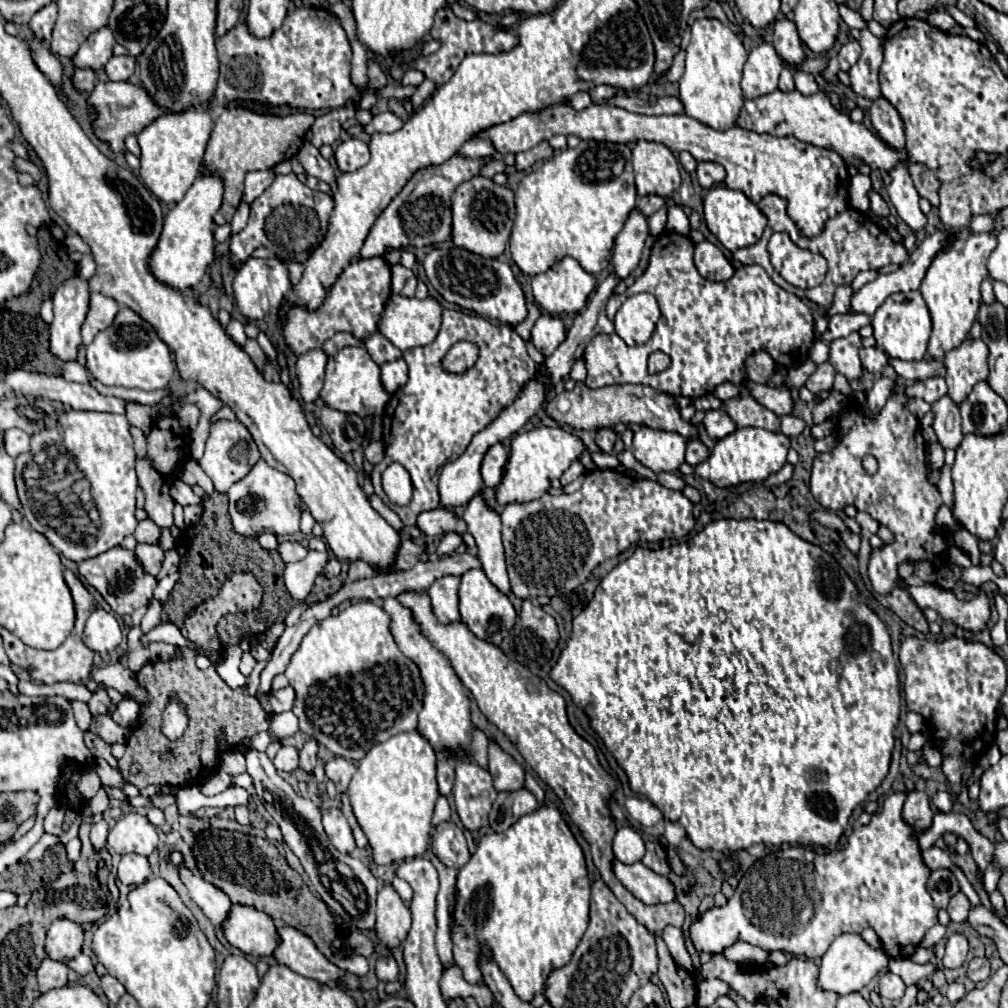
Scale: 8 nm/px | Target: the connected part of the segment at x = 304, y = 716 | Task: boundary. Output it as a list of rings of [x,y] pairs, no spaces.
[[[367,600],[357,602],[357,604],[351,604],[349,608],[341,610],[337,616],[329,616],[329,618],[325,618],[323,622],[315,624],[315,626],[309,630],[309,634],[303,638],[301,646],[297,648],[297,652],[293,654],[293,658],[291,658],[291,662],[289,662],[287,670],[285,670],[285,676],[289,678],[289,684],[295,688],[295,694],[297,694],[293,712],[295,712],[295,716],[299,718],[299,728],[301,728],[301,732],[307,734],[307,736],[311,736],[311,738],[315,738],[319,744],[323,744],[323,746],[325,746],[327,750],[331,750],[335,756],[341,756],[341,758],[345,758],[345,760],[359,762],[359,760],[369,752],[371,746],[381,744],[381,742],[389,740],[391,736],[395,736],[395,734],[399,734],[399,732],[407,732],[407,730],[415,730],[415,728],[417,728],[417,716],[419,716],[421,704],[423,704],[423,700],[425,700],[425,684],[423,684],[423,678],[421,678],[421,672],[419,672],[417,664],[413,664],[413,660],[409,660],[409,658],[399,650],[399,646],[397,646],[397,642],[395,642],[389,626],[391,626],[391,616],[389,616],[381,606],[377,606],[377,604],[373,604],[373,602],[367,602]]]

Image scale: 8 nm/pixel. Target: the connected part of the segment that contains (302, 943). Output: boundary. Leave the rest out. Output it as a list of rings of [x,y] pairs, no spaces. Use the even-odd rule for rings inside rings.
[[[277,926],[277,948],[273,952],[273,958],[279,964],[289,966],[293,972],[313,978],[317,982],[337,982],[339,976],[343,976],[343,970],[337,968],[333,962],[329,962],[313,944],[313,940],[291,926]]]

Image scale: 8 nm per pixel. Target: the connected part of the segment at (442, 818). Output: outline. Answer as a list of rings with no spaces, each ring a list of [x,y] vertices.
[[[439,796],[437,804],[435,804],[435,814],[433,814],[433,826],[437,826],[439,822],[447,822],[449,820],[449,804],[447,804],[447,798],[445,796]]]

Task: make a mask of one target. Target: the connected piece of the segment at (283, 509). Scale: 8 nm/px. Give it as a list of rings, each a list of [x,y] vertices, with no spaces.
[[[263,458],[251,468],[251,472],[243,480],[239,480],[229,488],[227,496],[229,496],[229,516],[237,534],[257,538],[263,532],[273,532],[277,536],[299,532],[301,498],[295,492],[295,482],[287,474],[267,466]]]

